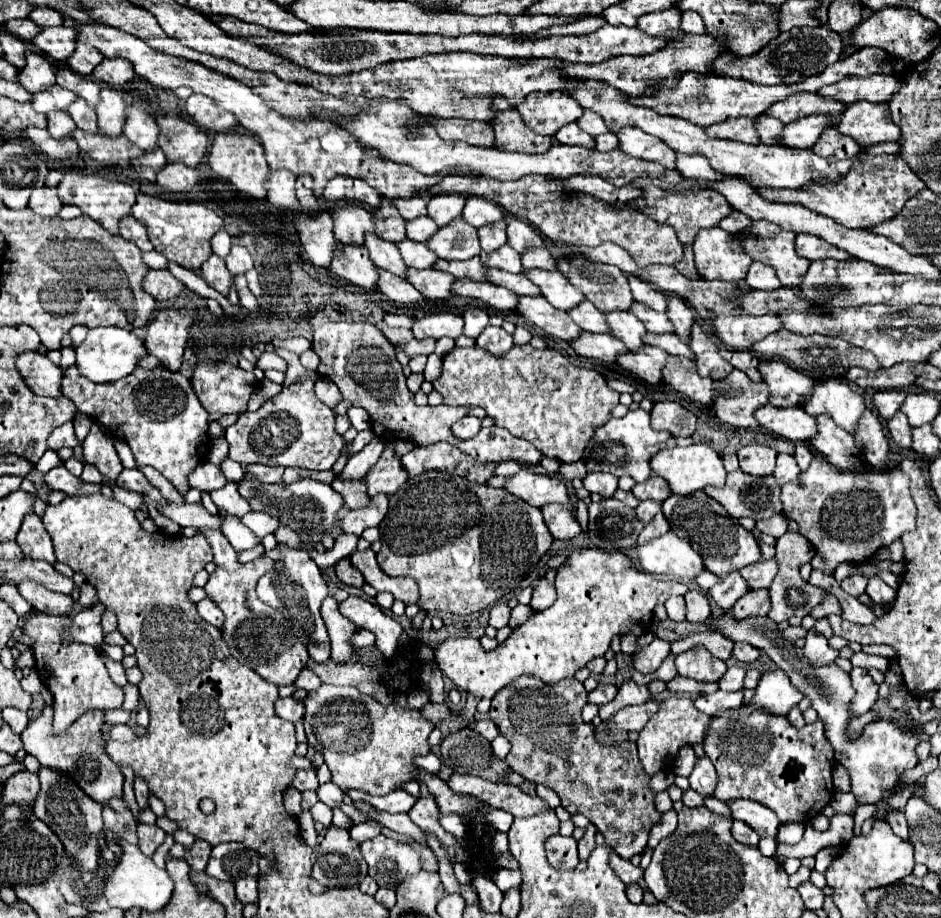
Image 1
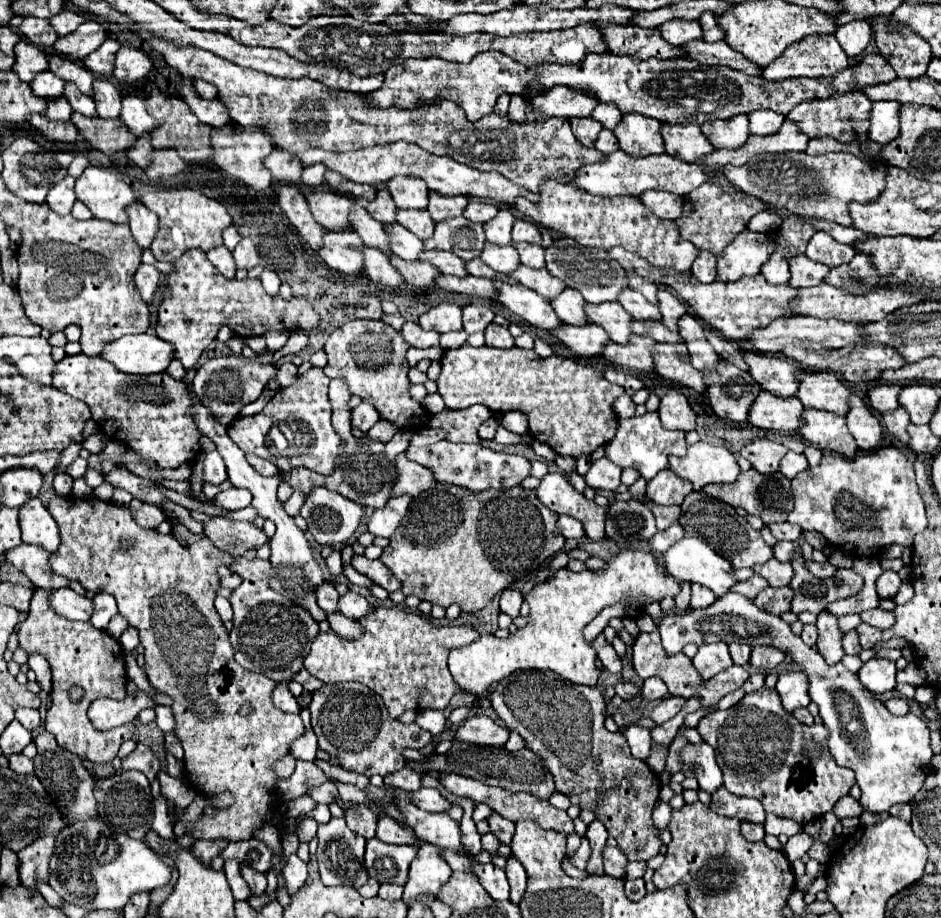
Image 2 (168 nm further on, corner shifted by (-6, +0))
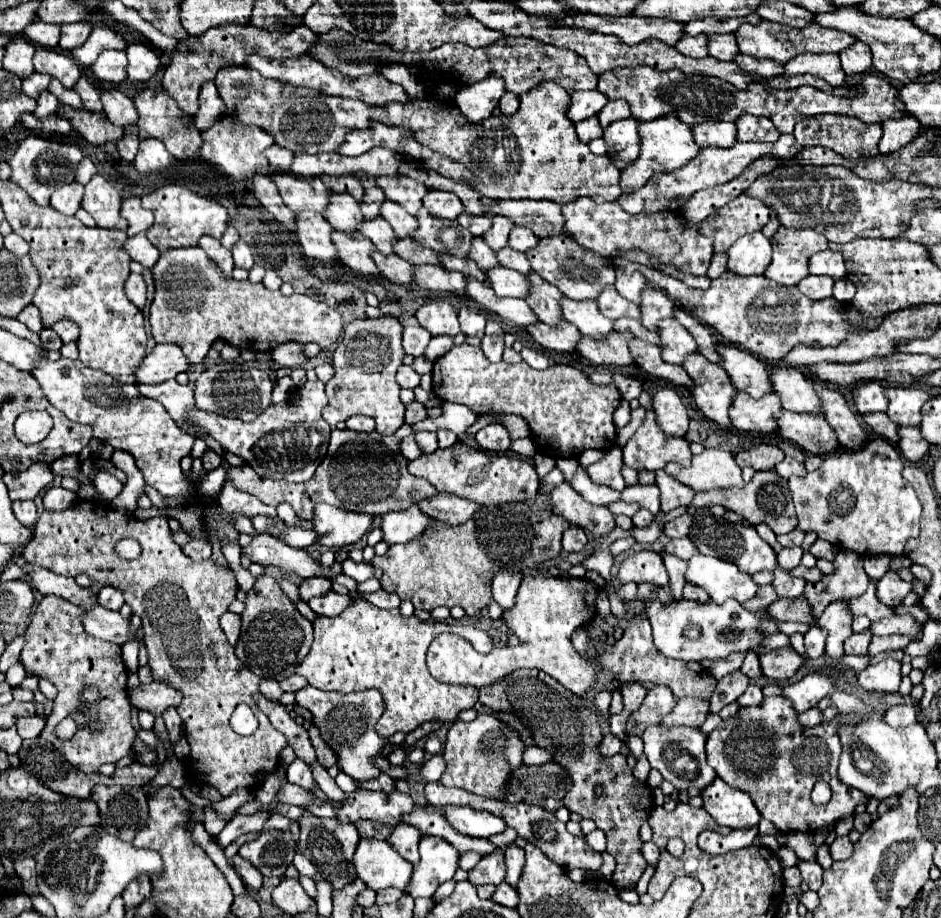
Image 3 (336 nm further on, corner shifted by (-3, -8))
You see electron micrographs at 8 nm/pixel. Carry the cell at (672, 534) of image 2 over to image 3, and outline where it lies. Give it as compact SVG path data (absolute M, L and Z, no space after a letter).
M674 538L674 540L670 540L666 546L664 546L664 552L666 554L674 554L674 556L678 556L678 558L682 558L682 560L688 560L690 556L694 556L698 550L696 550L696 546L690 542L690 538Z

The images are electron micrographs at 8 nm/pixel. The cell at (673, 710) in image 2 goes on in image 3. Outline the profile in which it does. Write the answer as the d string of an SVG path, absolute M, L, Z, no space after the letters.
M680 698L676 708L664 716L664 726L700 726L708 716L708 700L700 698Z

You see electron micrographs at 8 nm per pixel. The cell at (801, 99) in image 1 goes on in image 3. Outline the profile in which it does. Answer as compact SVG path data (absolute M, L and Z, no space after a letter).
M832 114L806 116L794 128L794 138L804 148L824 146L824 148L830 148L848 160L858 160L860 156L876 156L880 136L882 136L880 124L864 124L864 122L860 122L860 118L854 118L854 116L832 116Z

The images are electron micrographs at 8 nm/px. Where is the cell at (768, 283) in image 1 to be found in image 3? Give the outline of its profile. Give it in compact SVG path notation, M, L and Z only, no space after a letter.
M780 226L770 242L774 256L764 276L782 286L796 286L808 276L808 258L814 252L828 248L828 240L812 228L796 230Z

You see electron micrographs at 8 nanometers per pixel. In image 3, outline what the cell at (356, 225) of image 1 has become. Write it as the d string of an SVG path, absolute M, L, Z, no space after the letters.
M274 174L270 176L284 200L284 204L294 212L316 212L324 214L328 208L328 196L316 194L316 190L310 186L310 180L294 176L294 174Z

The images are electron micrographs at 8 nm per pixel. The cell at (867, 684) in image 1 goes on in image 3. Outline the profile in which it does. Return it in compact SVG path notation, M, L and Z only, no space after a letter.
M884 658L876 666L868 666L858 674L858 684L868 692L896 692L900 686L900 662Z

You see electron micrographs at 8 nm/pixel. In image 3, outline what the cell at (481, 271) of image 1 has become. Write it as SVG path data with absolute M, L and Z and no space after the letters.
M398 238L394 242L394 252L400 258L414 264L414 266L420 266L420 264L438 264L438 266L442 266L442 260L434 250L422 248L416 240L410 240L410 238Z

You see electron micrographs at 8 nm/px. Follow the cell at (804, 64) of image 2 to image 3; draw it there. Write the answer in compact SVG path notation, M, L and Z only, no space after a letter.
M804 52L800 56L794 56L784 64L784 78L798 76L798 74L812 74L820 76L828 84L844 84L846 74L840 68L840 58L838 54L814 54L814 52Z

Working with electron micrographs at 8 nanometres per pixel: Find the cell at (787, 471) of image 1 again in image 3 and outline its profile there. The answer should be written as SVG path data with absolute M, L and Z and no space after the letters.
M786 456L780 464L776 464L776 468L774 468L782 478L790 478L790 476L804 476L806 474L806 470L804 470L804 464L800 464L800 462L796 462L792 456Z

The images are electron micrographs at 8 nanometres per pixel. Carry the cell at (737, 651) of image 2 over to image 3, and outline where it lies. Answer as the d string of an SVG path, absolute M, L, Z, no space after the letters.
M748 652L748 654L746 654L740 672L746 674L748 678L752 678L752 680L758 678L758 676L762 676L762 672L760 672L760 662L758 662L758 654L756 654L756 652Z

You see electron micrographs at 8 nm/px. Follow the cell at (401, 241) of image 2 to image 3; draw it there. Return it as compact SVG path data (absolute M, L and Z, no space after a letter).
M378 216L376 220L366 220L366 222L362 222L362 226L360 226L358 230L360 230L366 238L370 238L384 256L388 256L388 254L394 252L394 240L396 240L396 238L394 238L394 234L392 234L390 224L388 224L382 216Z

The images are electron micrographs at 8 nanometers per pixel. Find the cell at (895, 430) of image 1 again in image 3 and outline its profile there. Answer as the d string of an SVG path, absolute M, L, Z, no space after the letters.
M878 412L878 414L866 414L864 422L882 438L886 438L890 444L898 444L900 436L898 436L898 424L892 422L886 414Z

